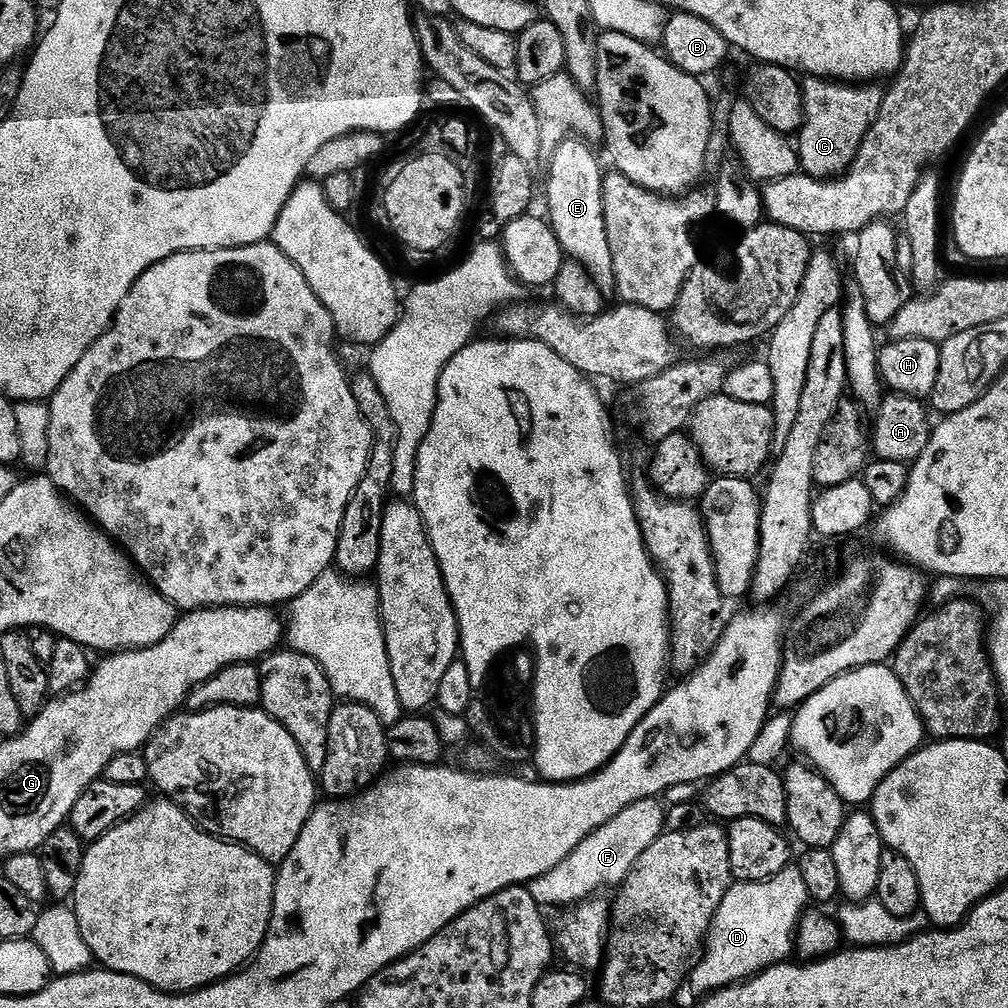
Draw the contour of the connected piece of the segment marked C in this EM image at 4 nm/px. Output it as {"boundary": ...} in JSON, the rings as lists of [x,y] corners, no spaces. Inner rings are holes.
{"boundary":[[[808,78],[802,84],[804,90],[804,125],[799,130],[798,155],[803,175],[835,178],[848,171],[862,146],[870,126],[876,121],[878,110],[884,101],[885,89],[880,86],[857,86],[852,82],[833,82],[828,78]]]}

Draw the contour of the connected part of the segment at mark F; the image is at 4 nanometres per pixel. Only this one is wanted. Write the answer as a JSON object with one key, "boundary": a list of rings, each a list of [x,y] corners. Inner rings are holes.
{"boundary":[[[657,797],[640,799],[616,814],[594,834],[583,839],[552,870],[532,880],[528,885],[531,897],[542,908],[564,908],[597,895],[597,891],[602,888],[619,887],[632,872],[638,858],[664,834],[665,830],[666,810],[663,803]]]}

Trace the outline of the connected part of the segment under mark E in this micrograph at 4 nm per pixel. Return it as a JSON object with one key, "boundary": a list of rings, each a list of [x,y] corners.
{"boundary":[[[569,138],[556,147],[551,153],[552,165],[548,168],[548,213],[546,219],[551,224],[558,242],[562,246],[565,257],[569,260],[577,260],[594,278],[600,293],[605,298],[617,295],[616,274],[614,272],[614,258],[610,254],[610,238],[606,238],[606,218],[602,206],[602,190],[604,189],[605,169],[600,169],[600,160],[592,153],[588,144],[583,144],[583,139]]]}

